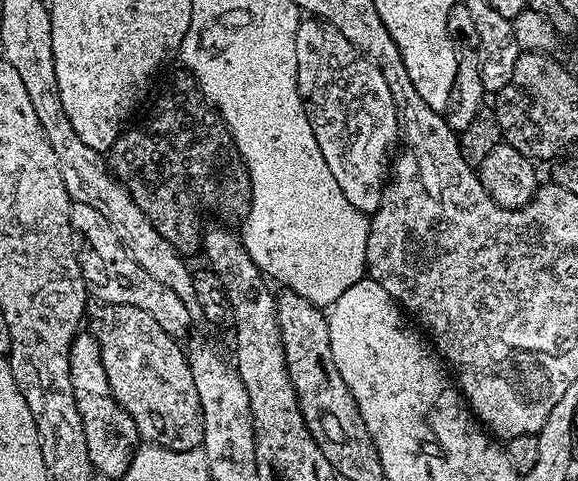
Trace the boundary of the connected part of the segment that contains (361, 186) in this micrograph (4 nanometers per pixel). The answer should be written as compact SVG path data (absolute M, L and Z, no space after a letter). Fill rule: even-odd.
M310 16L299 21L296 28L296 76L298 96L306 107L306 121L314 133L323 165L332 172L336 184L340 184L340 192L348 196L348 204L364 215L375 214L380 208L382 189L388 181L392 155L400 142L400 111L392 100L392 92L380 68L370 59L363 58L362 53L344 40L342 33L330 22Z

